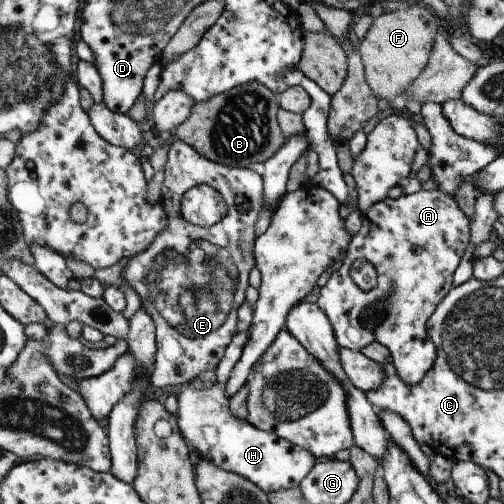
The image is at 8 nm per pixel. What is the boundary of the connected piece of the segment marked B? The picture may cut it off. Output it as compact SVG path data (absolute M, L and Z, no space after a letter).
M258 82L236 86L229 92L216 94L195 104L188 120L176 128L176 134L181 142L212 162L230 167L259 169L285 144L277 120L279 98L279 94Z

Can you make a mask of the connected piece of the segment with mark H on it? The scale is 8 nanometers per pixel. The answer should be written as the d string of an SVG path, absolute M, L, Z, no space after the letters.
M248 329L237 332L224 352L215 372L217 382L207 390L196 390L186 384L184 391L176 396L178 414L177 426L182 438L199 458L210 460L212 464L224 468L226 472L240 474L256 484L260 490L268 494L285 489L296 488L312 471L318 461L308 450L288 443L270 432L260 431L250 422L236 418L230 412L230 396L226 396L226 384L230 372L240 360L243 347L248 342Z

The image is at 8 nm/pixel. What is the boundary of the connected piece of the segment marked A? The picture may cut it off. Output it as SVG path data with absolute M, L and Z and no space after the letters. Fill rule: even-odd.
M420 190L402 194L396 199L386 198L372 204L366 212L361 212L361 216L361 228L356 235L352 235L342 266L321 284L317 306L326 314L341 348L360 352L368 344L382 344L388 348L393 368L396 368L396 375L402 383L416 386L437 358L436 346L427 332L428 318L454 288L454 272L470 243L468 216L460 210L452 196L440 190ZM356 260L367 260L376 270L376 287L368 292L360 289L350 277L349 269Z

